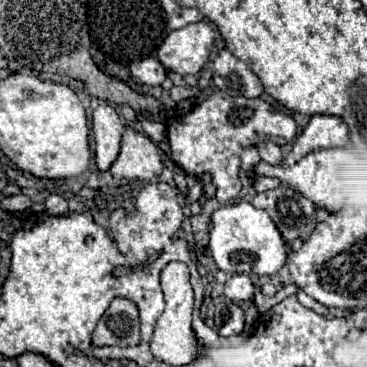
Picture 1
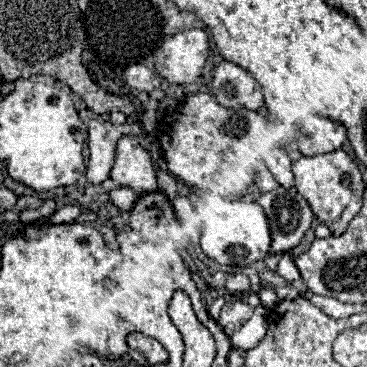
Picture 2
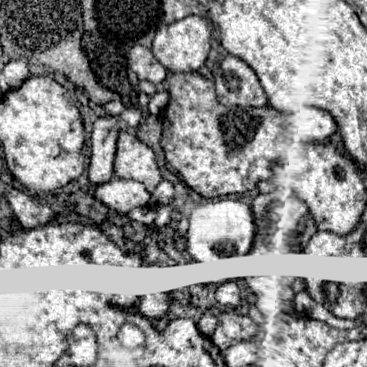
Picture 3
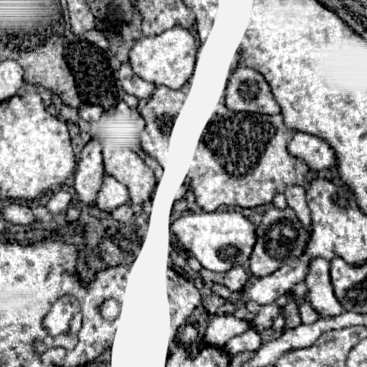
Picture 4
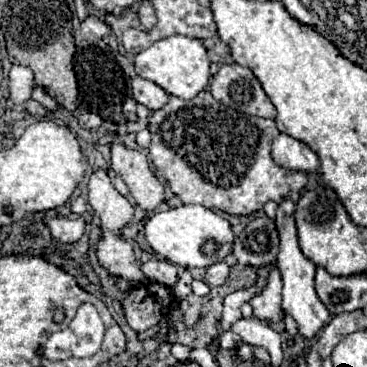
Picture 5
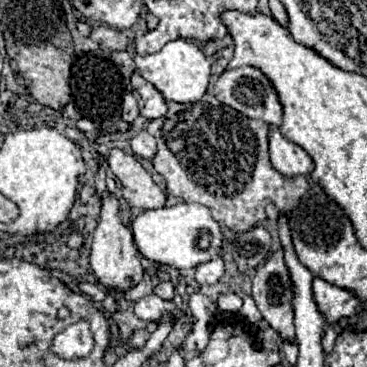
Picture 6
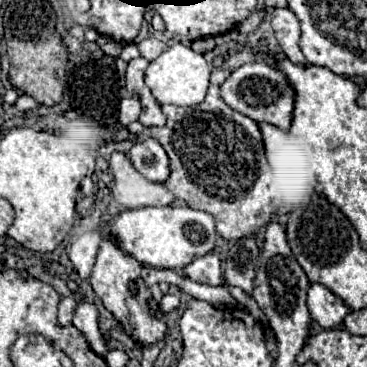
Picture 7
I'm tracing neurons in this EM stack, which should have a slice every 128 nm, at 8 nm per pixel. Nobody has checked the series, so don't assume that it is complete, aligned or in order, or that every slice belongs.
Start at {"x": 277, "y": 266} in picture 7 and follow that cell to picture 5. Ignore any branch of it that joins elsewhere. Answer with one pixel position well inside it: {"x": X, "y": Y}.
{"x": 266, "y": 306}

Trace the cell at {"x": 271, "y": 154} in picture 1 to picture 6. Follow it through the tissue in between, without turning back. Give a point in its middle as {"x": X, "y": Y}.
{"x": 309, "y": 321}

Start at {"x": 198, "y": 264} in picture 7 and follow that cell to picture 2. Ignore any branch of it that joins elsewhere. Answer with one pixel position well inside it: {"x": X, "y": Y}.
{"x": 238, "y": 284}

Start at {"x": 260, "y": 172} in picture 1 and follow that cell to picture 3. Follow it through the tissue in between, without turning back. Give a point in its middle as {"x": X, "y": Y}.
{"x": 334, "y": 189}

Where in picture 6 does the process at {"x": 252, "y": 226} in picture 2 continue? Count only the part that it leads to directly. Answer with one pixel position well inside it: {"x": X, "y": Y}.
{"x": 185, "y": 236}

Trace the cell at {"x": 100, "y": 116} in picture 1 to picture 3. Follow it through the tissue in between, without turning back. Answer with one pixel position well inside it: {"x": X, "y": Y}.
{"x": 106, "y": 132}

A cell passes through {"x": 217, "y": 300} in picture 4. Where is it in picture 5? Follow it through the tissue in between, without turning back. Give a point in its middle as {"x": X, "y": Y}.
{"x": 192, "y": 305}

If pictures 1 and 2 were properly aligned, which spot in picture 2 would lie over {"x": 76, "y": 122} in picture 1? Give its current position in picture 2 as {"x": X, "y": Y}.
{"x": 72, "y": 126}

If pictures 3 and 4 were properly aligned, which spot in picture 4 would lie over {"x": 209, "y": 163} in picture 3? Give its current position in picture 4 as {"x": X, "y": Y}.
{"x": 221, "y": 168}

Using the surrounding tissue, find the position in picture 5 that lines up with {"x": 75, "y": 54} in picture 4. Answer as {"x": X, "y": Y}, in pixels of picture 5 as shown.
{"x": 88, "y": 56}

